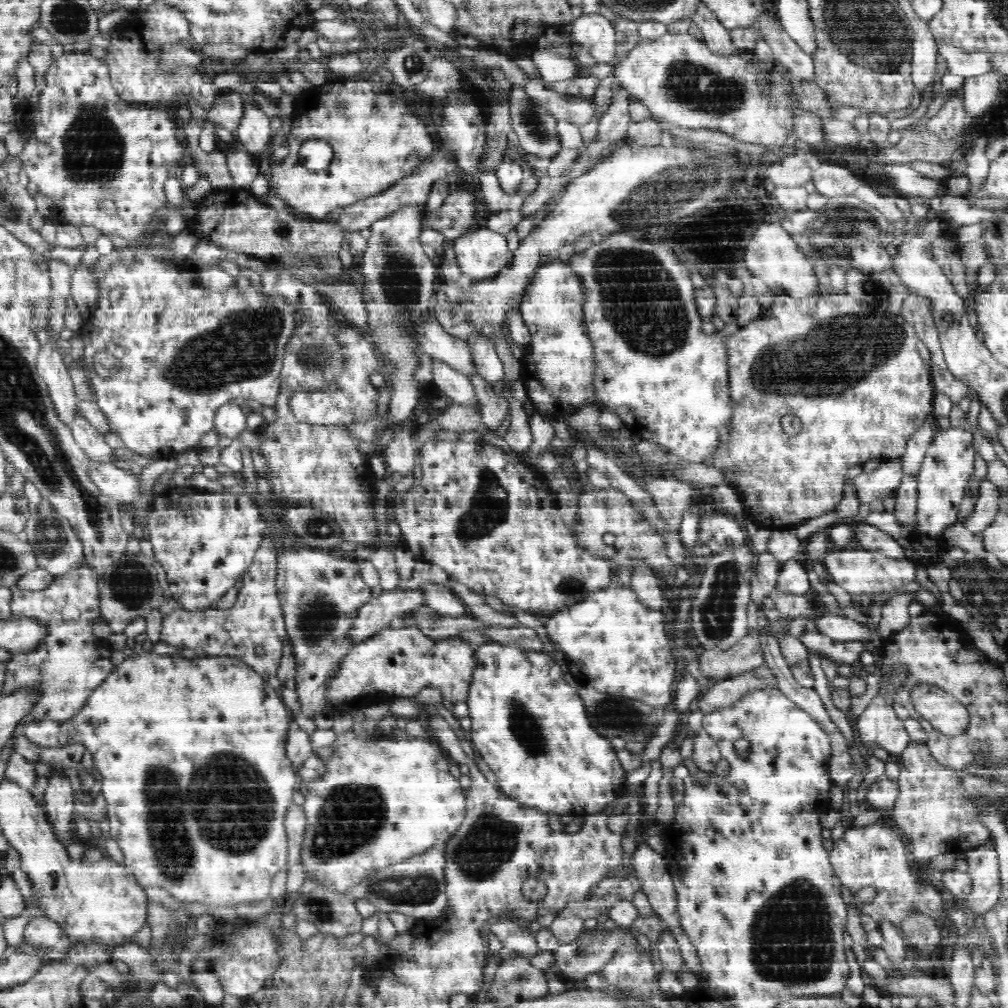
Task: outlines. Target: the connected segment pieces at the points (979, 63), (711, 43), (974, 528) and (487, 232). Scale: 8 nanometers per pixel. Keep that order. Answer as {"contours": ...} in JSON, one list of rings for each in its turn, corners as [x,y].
{"contours":[[[[937,44],[937,51],[948,63],[947,72],[963,76],[965,79],[972,76],[982,76],[994,73],[990,57],[993,54],[984,51],[966,52],[954,45]]],[[[698,2],[696,14],[692,19],[702,31],[703,43],[709,46],[714,54],[734,54],[737,46],[730,31],[703,2]]],[[[987,478],[980,482],[980,497],[974,510],[962,522],[972,532],[981,537],[983,530],[990,526],[994,516],[998,514],[998,487]]],[[[475,227],[451,245],[461,272],[476,281],[494,279],[513,258],[506,237],[487,227]]]]}

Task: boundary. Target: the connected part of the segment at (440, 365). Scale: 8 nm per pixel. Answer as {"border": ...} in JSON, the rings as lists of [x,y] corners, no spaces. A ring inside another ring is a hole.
{"border":[[[433,362],[433,381],[454,404],[476,405],[477,397],[471,380],[443,362]]]}

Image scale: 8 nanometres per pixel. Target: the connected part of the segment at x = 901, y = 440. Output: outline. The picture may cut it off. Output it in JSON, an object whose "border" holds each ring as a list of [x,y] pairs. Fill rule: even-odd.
{"border":[[[828,294],[828,296],[815,296],[815,297],[803,297],[796,298],[787,296],[787,295],[778,295],[775,299],[775,302],[770,306],[770,308],[753,322],[750,322],[750,325],[740,327],[739,330],[730,336],[726,336],[726,352],[730,354],[730,395],[732,396],[732,402],[734,402],[734,422],[731,422],[731,430],[734,430],[734,434],[731,434],[730,442],[726,441],[726,446],[722,446],[722,450],[718,450],[718,454],[714,454],[714,458],[706,458],[706,463],[714,466],[716,470],[720,470],[723,472],[724,470],[734,471],[736,472],[736,481],[737,481],[737,493],[739,495],[739,499],[746,506],[746,514],[748,514],[748,518],[756,524],[756,526],[768,526],[768,528],[774,528],[774,530],[782,530],[782,526],[784,526],[784,530],[788,530],[788,528],[792,528],[794,524],[800,524],[800,522],[804,522],[804,520],[808,520],[808,518],[814,518],[816,516],[822,516],[824,513],[828,513],[834,510],[835,506],[842,500],[843,492],[844,492],[844,476],[851,468],[858,468],[863,465],[868,460],[872,460],[872,458],[878,460],[889,460],[889,459],[900,459],[904,454],[908,441],[910,437],[920,426],[922,426],[922,422],[926,420],[926,416],[933,414],[933,401],[935,392],[932,392],[932,383],[933,378],[931,377],[931,370],[928,370],[924,364],[922,364],[922,358],[920,358],[920,354],[918,354],[918,350],[916,350],[916,342],[918,342],[918,336],[916,335],[916,331],[912,330],[912,325],[910,322],[906,321],[901,314],[890,314],[889,312],[878,311],[877,309],[872,309],[872,307],[866,305],[866,303],[860,300],[854,300],[852,296],[842,296],[842,294]],[[786,414],[794,414],[794,416],[798,416],[802,423],[801,433],[794,437],[788,435],[785,431],[782,430],[782,425],[780,424],[780,420],[782,420],[782,416],[786,416]]]}

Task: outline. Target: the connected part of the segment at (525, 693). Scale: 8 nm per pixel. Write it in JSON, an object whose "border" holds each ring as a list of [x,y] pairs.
{"border":[[[488,642],[479,646],[475,653],[477,668],[474,671],[472,682],[469,688],[469,696],[465,700],[468,705],[469,717],[471,720],[471,730],[468,732],[469,740],[473,744],[474,750],[478,751],[480,757],[498,776],[498,784],[501,791],[508,797],[514,798],[526,807],[536,809],[542,813],[555,813],[564,817],[576,817],[597,814],[602,812],[606,806],[616,802],[621,798],[626,790],[625,782],[627,773],[622,769],[622,764],[618,761],[616,750],[611,745],[611,740],[598,734],[589,722],[588,714],[585,709],[585,702],[578,696],[577,689],[572,688],[563,679],[564,671],[552,660],[551,657],[542,651],[524,650],[520,646],[511,644]]]}

